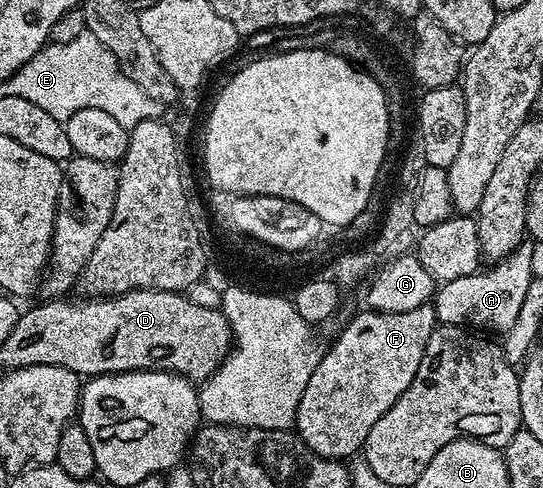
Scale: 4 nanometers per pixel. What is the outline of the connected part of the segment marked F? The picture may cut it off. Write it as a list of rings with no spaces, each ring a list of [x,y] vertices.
[[[430,304],[412,308],[412,312],[379,314],[376,310],[367,309],[365,313],[356,315],[331,344],[330,351],[319,362],[317,359],[313,363],[304,392],[296,398],[296,433],[302,443],[321,458],[347,460],[361,451],[368,432],[372,432],[372,424],[376,424],[376,420],[380,420],[380,416],[384,416],[384,412],[388,412],[388,408],[400,400],[408,384],[412,384],[412,376],[416,376],[420,360],[424,360],[424,348],[428,348],[428,340],[435,326],[439,325],[436,312]]]

